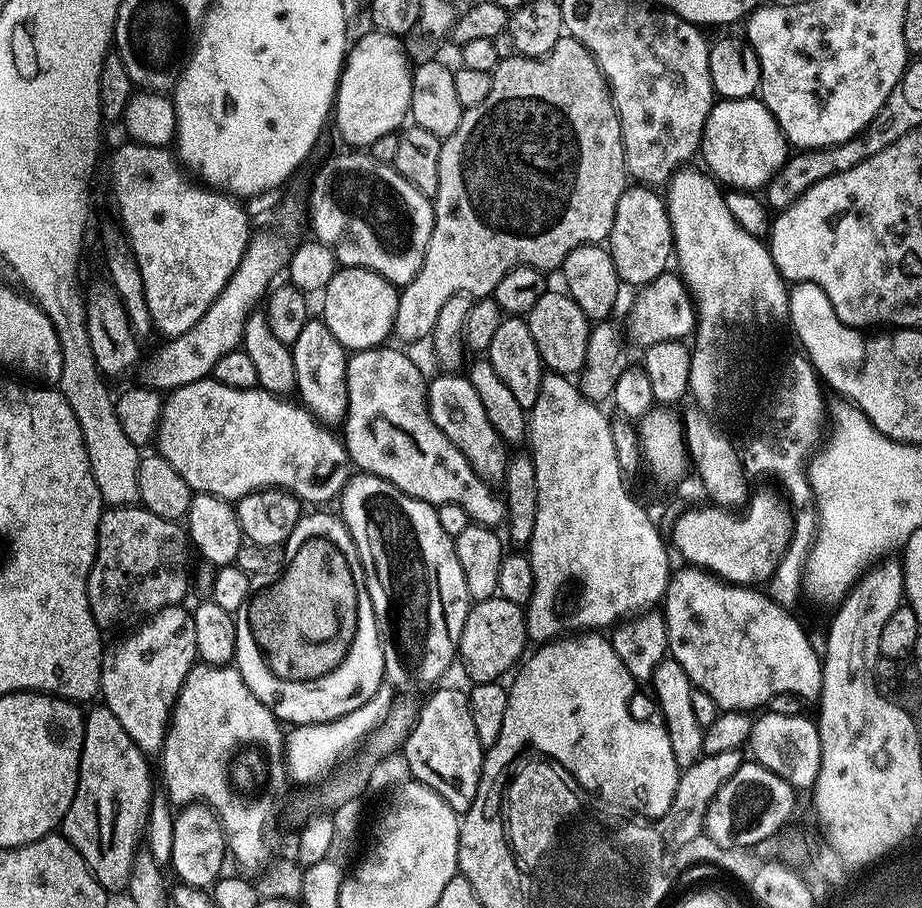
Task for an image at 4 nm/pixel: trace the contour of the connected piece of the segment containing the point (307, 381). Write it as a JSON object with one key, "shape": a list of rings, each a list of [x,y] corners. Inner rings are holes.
{"shape":[[[309,318],[306,326],[302,326],[302,334],[290,346],[292,361],[296,371],[295,391],[300,392],[299,399],[310,406],[317,417],[345,415],[348,407],[348,357],[349,353],[330,334],[323,319]]]}

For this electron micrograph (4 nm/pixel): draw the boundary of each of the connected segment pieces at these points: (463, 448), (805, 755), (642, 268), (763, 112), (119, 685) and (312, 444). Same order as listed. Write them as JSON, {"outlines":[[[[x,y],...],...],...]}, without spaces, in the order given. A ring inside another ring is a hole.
{"outlines":[[[[444,372],[444,375],[429,381],[426,388],[428,413],[450,442],[469,460],[470,466],[486,481],[494,486],[503,481],[510,457],[506,442],[497,434],[486,416],[486,410],[474,391],[472,380],[459,373]]],[[[765,711],[760,715],[753,719],[750,741],[750,749],[756,755],[753,756],[755,763],[778,774],[778,778],[782,778],[797,790],[811,789],[820,769],[820,728],[812,725],[804,714],[791,716]]],[[[628,186],[618,200],[612,235],[608,237],[606,247],[612,255],[616,272],[625,285],[649,284],[663,272],[669,271],[670,261],[674,256],[672,224],[668,220],[668,210],[665,201],[661,197],[659,200],[655,194],[648,186]]],[[[721,99],[713,103],[706,118],[700,152],[704,156],[703,167],[721,185],[729,189],[760,190],[788,160],[790,145],[763,100]]],[[[184,606],[163,608],[132,631],[136,630],[105,651],[99,695],[104,696],[103,703],[122,722],[133,742],[145,754],[156,754],[164,747],[172,707],[186,682],[186,674],[198,660],[194,618]]],[[[205,378],[173,388],[163,401],[158,433],[159,455],[165,456],[186,478],[193,493],[218,496],[235,502],[257,490],[291,490],[301,501],[313,500],[320,506],[323,500],[335,501],[350,479],[348,449],[323,428],[317,417],[299,403],[287,404],[287,399],[261,390],[259,387],[238,390],[222,386],[216,380]]]]}

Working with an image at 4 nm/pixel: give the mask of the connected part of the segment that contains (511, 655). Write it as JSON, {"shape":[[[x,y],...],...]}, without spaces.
{"shape":[[[497,594],[489,600],[477,600],[469,607],[460,635],[458,660],[464,663],[472,684],[490,684],[504,678],[500,676],[511,673],[521,663],[524,647],[529,644],[525,609]]]}

